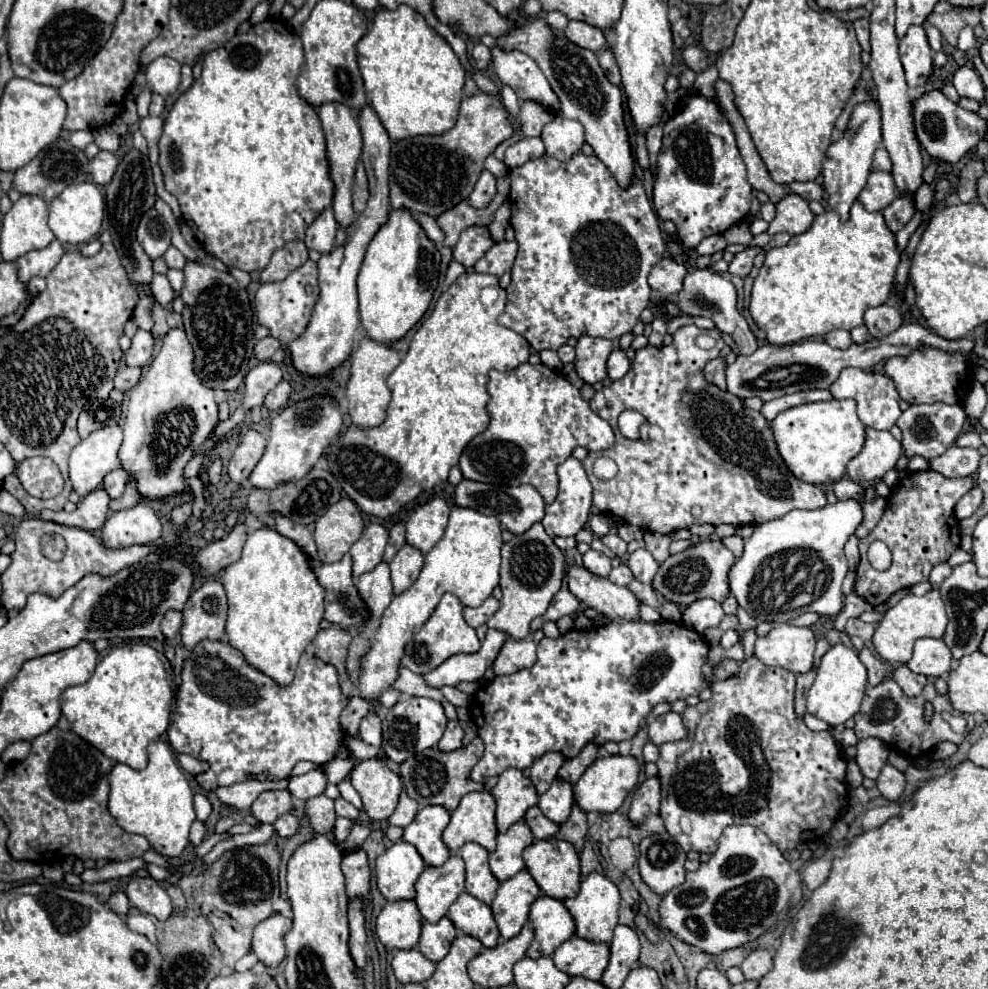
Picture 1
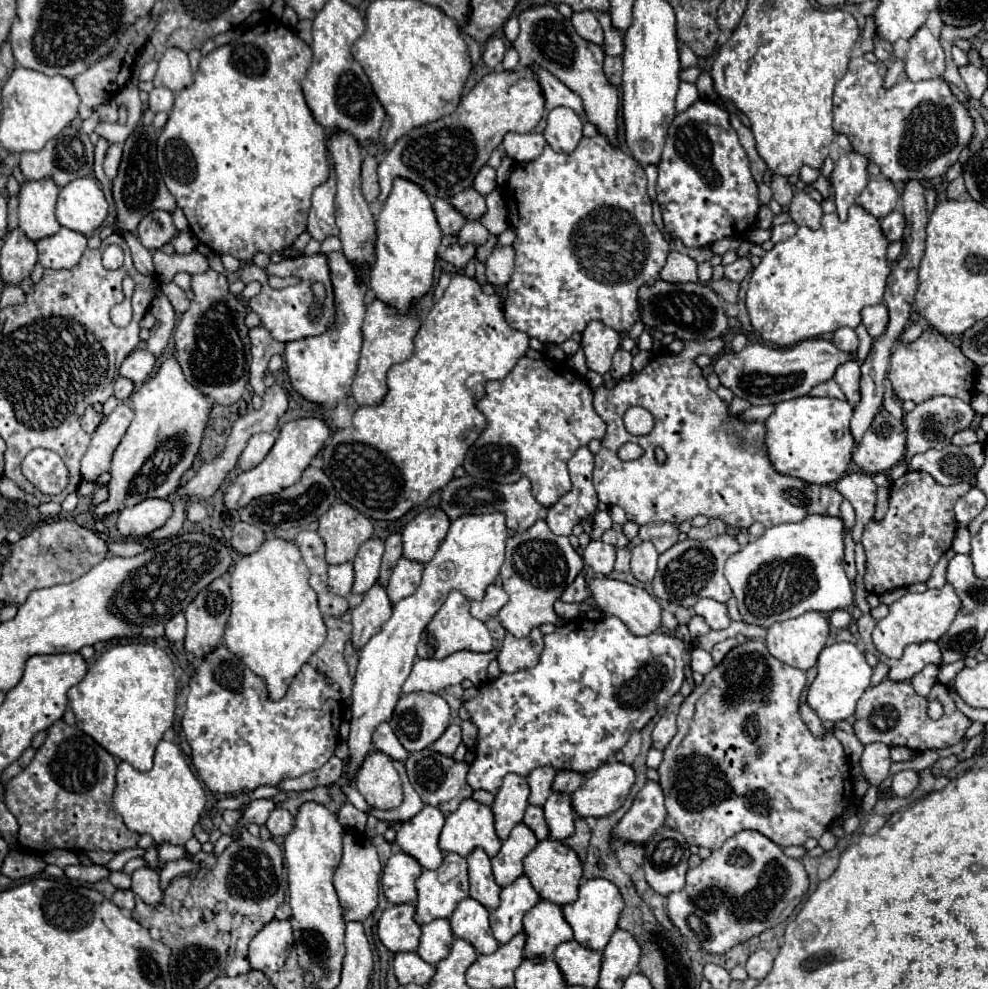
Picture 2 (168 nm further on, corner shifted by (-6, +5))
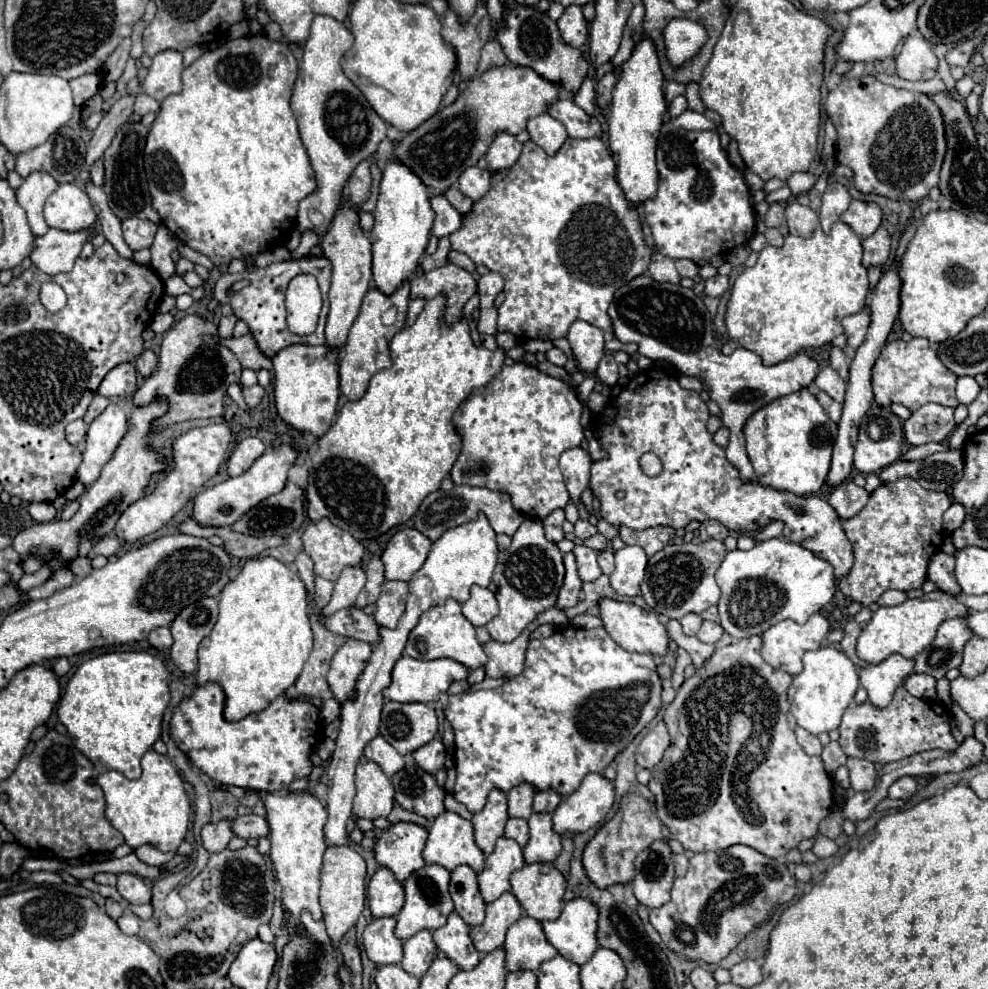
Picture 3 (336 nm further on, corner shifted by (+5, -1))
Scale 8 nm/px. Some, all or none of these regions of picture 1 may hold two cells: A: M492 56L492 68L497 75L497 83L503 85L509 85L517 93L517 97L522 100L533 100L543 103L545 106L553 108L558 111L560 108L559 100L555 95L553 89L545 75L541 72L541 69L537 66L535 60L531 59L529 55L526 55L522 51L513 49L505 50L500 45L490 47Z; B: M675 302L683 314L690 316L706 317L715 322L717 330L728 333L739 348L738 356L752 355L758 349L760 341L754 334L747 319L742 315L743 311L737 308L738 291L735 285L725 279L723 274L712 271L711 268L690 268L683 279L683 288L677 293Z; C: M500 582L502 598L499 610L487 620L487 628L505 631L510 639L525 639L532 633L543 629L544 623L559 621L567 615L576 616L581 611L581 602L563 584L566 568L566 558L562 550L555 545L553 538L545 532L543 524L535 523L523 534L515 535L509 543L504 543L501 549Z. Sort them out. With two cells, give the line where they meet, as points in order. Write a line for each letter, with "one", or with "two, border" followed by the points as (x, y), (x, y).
A: one
B: one
C: two, border (564, 584), (554, 594), (545, 612), (537, 616), (529, 624), (530, 633)

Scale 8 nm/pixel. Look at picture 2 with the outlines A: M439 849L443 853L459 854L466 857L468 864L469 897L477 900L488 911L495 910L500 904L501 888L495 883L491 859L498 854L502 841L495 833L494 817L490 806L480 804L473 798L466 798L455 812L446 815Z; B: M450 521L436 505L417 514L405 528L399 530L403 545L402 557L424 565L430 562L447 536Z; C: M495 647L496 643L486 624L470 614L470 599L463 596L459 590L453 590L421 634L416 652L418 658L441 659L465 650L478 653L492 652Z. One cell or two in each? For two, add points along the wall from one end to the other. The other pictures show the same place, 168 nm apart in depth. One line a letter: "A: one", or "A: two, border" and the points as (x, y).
A: two, border (465, 856), (473, 849), (479, 847), (490, 859)
B: one
C: one

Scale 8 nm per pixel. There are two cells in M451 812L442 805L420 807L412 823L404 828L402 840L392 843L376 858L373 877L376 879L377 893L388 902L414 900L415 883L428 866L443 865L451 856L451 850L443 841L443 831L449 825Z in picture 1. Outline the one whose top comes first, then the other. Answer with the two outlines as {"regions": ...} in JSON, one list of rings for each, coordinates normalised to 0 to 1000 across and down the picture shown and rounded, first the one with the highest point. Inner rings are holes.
{"regions":[[[[447,814],[425,816],[417,832],[409,837],[407,849],[421,856],[431,875],[448,875],[457,861],[447,848],[455,828],[456,821]]],[[[408,849],[397,852],[381,868],[378,878],[382,903],[393,912],[419,910],[420,893],[432,877],[416,852]]]]}

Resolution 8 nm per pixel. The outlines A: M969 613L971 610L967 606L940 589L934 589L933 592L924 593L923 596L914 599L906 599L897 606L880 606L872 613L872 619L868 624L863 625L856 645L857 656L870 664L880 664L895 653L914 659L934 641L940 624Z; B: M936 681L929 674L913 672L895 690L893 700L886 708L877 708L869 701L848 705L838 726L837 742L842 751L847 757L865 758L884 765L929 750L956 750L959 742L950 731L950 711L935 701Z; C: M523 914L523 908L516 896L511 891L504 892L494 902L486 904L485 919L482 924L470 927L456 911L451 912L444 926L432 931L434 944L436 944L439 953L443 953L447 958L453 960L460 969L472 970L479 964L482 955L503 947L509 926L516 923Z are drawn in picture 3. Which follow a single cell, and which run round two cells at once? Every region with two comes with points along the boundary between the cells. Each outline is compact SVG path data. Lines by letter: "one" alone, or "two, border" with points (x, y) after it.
A: one
B: two, border (903, 685), (912, 695), (934, 701)
C: two, border (471, 927), (469, 931), (471, 942), (482, 954)

